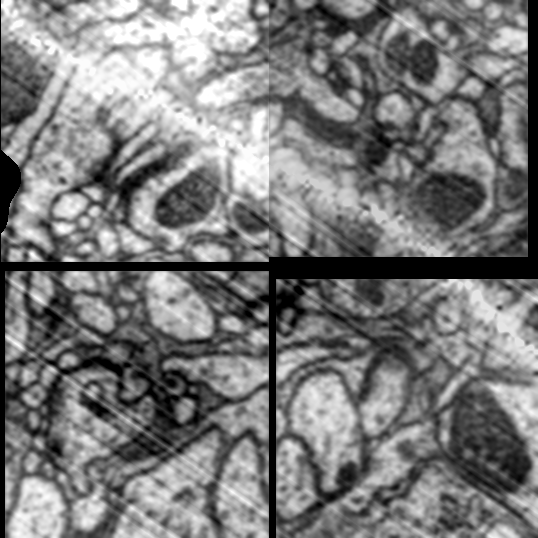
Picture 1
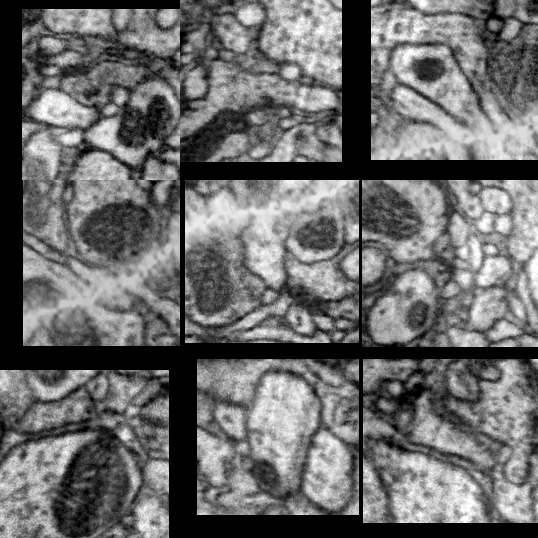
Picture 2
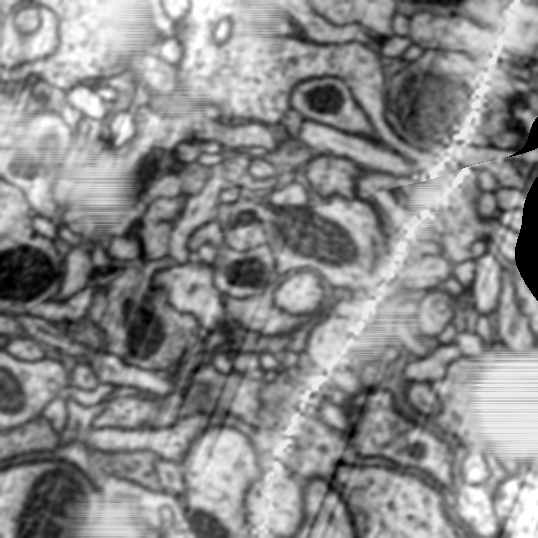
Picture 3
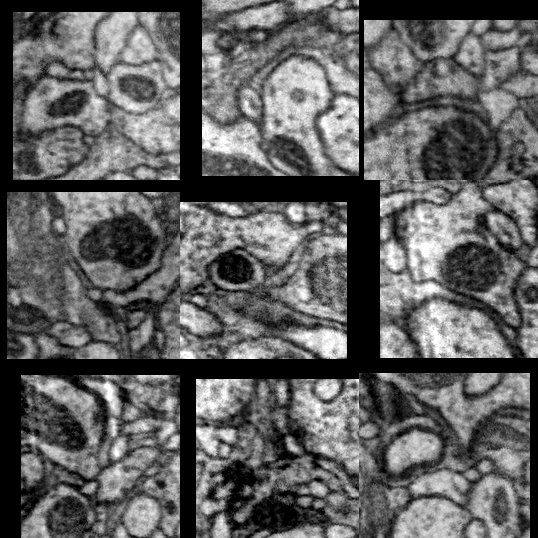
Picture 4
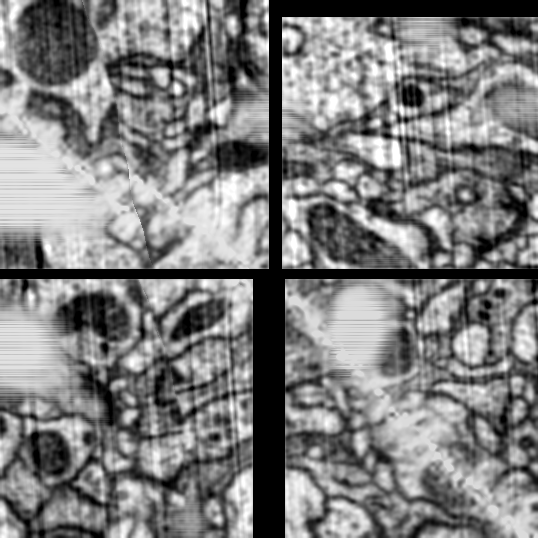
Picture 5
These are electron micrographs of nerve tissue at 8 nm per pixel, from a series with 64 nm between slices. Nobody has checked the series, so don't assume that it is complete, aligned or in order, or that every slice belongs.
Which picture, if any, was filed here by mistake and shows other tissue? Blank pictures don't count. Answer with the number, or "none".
none

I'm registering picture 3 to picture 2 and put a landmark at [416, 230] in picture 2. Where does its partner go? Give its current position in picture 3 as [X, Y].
[348, 251]

